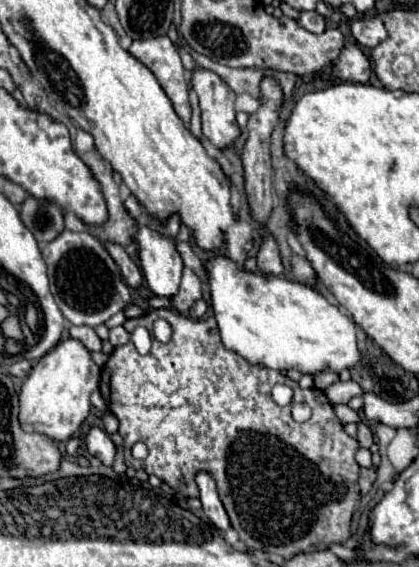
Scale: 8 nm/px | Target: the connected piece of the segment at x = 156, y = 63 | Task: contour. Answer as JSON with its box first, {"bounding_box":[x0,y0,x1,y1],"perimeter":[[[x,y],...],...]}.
{"bounding_box":[129,36,191,122],"perimeter":[[[169,36],[133,40],[129,54],[133,54],[155,74],[157,82],[169,96],[177,116],[183,122],[189,122],[191,106],[189,106],[189,96],[185,92],[185,68]]]}

